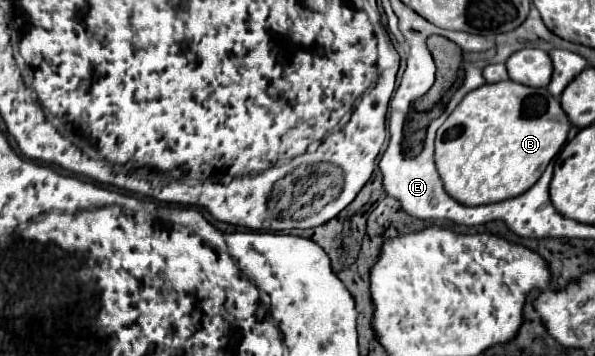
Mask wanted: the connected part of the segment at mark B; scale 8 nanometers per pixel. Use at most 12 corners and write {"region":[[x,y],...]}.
{"region":[[548,89],[470,91],[436,135],[462,205],[530,189],[566,143]]}

